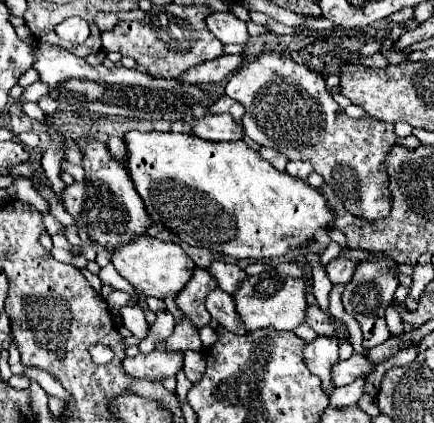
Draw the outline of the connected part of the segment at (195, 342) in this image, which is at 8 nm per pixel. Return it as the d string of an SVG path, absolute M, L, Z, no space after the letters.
M187 320L177 322L173 334L167 338L167 350L183 350L183 352L195 350L195 352L201 352L203 344L201 344L201 338L199 338L199 330Z

